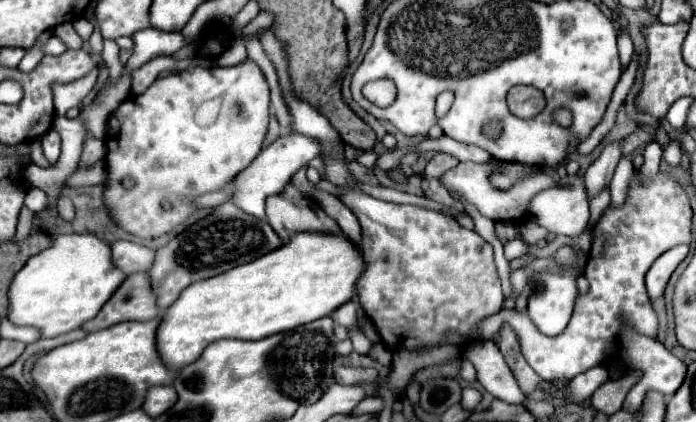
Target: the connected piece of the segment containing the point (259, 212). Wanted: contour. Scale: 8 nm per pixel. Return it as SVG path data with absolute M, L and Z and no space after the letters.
M302 134L280 136L274 144L264 148L256 156L252 166L248 166L248 170L242 170L236 176L236 182L232 182L226 190L230 190L234 194L234 204L240 206L246 214L252 214L254 218L264 220L266 218L266 214L264 214L266 198L270 194L280 194L280 190L284 190L284 186L288 184L292 174L296 174L304 164L308 164L316 156L322 156L322 146L318 140L302 136Z

